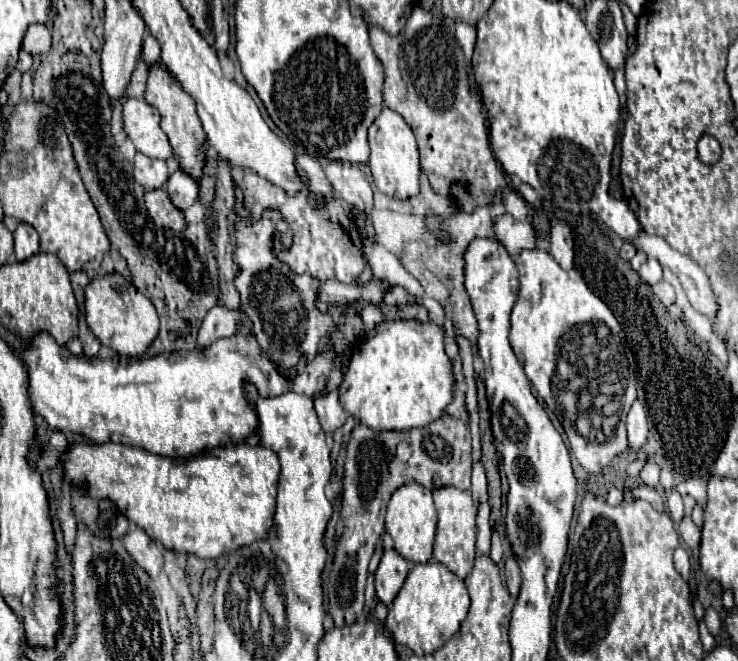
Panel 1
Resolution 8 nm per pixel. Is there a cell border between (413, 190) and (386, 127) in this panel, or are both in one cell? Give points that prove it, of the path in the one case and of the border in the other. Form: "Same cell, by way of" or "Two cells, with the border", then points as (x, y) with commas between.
Same cell, by way of (402, 159)

